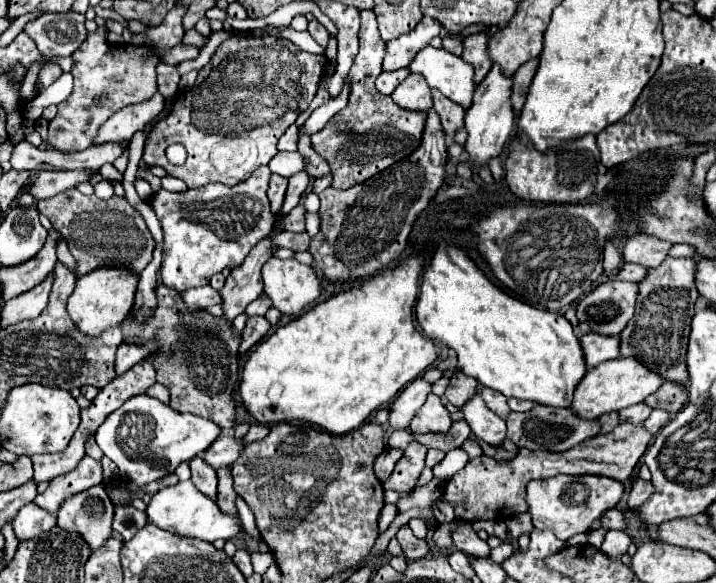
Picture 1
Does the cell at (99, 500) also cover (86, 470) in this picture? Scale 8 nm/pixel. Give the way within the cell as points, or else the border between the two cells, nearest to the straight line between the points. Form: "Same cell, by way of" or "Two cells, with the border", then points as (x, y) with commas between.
Two cells, with the border (56, 515), (60, 506), (68, 498), (88, 490), (92, 486), (101, 485)

